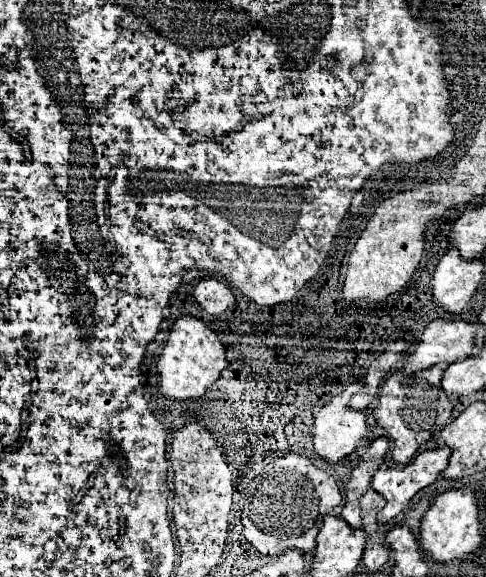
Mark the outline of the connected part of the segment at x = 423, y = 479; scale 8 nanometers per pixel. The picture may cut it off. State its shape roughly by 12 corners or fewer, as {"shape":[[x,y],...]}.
{"shape":[[450,448],[420,452],[404,468],[380,468],[370,488],[390,522],[448,466]]}

